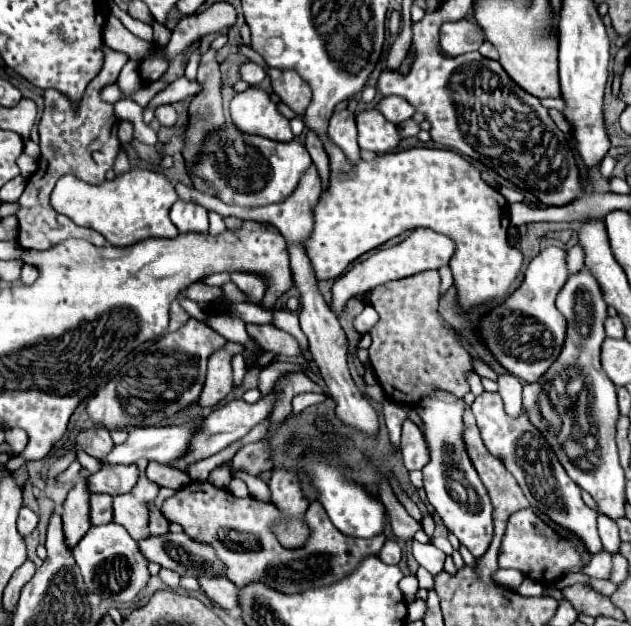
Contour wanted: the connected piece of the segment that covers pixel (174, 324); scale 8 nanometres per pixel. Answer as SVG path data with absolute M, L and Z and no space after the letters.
M174 301L170 307L170 331L180 329L188 319L190 319L190 315L182 309L182 305L178 301Z

